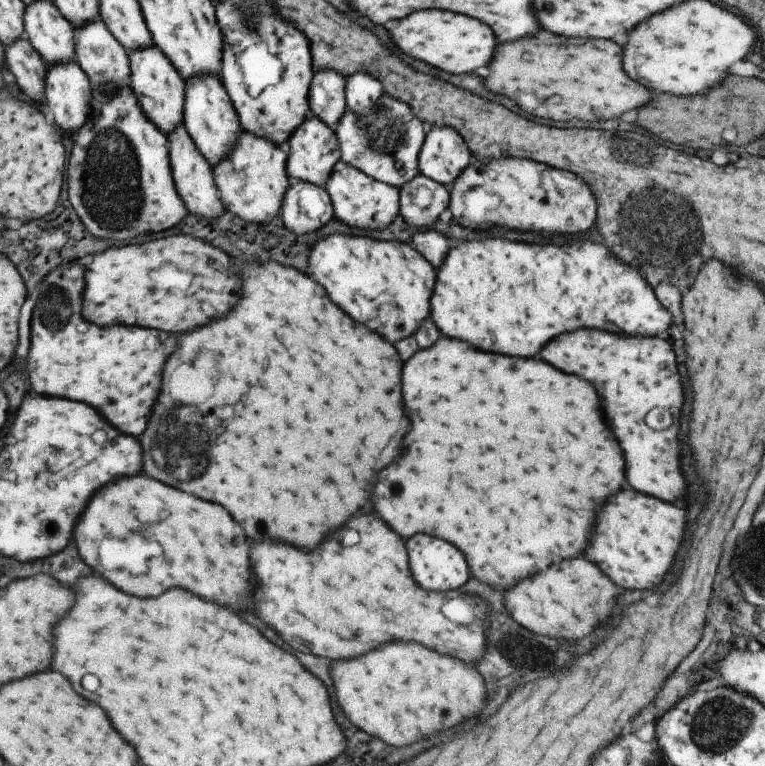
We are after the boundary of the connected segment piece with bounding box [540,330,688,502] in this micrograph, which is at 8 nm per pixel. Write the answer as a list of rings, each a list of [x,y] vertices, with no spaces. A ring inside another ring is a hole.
[[[576,330],[562,334],[552,340],[540,356],[562,372],[576,374],[594,384],[598,396],[602,398],[606,420],[620,440],[620,448],[626,458],[626,480],[628,484],[644,494],[656,496],[660,500],[676,502],[684,496],[686,480],[680,470],[678,456],[678,414],[684,402],[678,364],[672,346],[662,338],[632,338],[616,336],[600,330]],[[650,408],[672,408],[674,422],[660,432],[646,426],[646,414]]]

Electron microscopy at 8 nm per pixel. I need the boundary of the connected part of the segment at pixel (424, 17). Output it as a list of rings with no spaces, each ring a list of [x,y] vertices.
[[[444,10],[412,12],[412,16],[398,20],[396,28],[388,30],[388,36],[402,54],[407,54],[448,74],[454,74],[454,72],[468,74],[470,70],[486,66],[492,60],[494,48],[496,48],[496,38],[486,24],[482,24],[480,20],[454,14],[454,12],[444,12]]]

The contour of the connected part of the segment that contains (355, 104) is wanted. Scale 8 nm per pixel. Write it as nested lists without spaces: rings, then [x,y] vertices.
[[[353,73],[346,78],[347,108],[356,114],[357,119],[370,118],[377,100],[384,94],[382,83],[368,73]]]

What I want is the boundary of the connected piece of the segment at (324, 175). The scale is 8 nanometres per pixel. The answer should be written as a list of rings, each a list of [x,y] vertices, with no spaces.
[[[314,114],[307,116],[306,120],[292,133],[286,142],[287,174],[290,178],[306,181],[324,187],[329,181],[330,173],[335,164],[341,160],[339,142],[334,130],[326,126]]]

